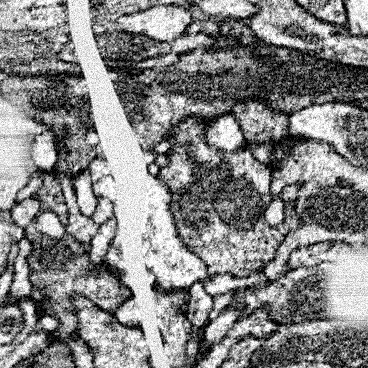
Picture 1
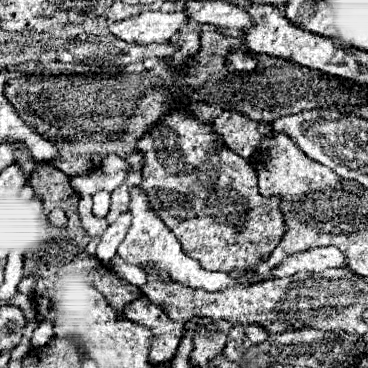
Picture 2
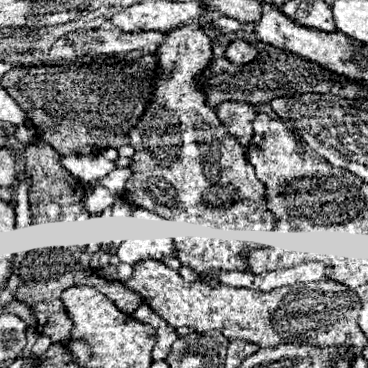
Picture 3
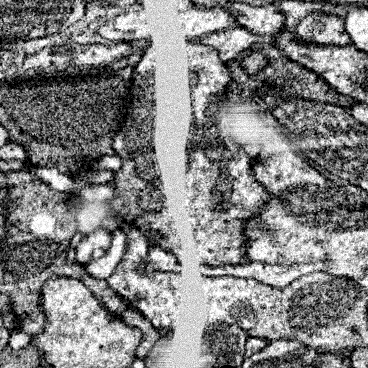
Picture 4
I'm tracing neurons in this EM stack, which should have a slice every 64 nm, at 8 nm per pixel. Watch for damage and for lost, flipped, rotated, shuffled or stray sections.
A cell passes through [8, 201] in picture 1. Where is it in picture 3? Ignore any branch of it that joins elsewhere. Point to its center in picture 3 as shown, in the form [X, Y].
[1, 169]

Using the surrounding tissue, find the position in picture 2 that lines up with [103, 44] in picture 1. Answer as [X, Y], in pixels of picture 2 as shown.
[91, 49]

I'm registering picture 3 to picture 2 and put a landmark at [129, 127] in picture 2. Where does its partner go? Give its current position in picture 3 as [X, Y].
[128, 118]

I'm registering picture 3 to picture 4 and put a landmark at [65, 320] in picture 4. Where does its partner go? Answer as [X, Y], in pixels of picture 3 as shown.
[83, 323]

